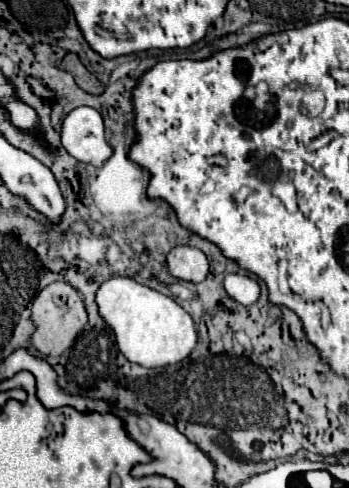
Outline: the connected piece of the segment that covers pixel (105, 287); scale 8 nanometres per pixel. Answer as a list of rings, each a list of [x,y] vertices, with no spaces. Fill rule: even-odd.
[[[111,276],[99,286],[95,302],[99,306],[99,316],[113,328],[119,350],[135,364],[145,368],[177,364],[185,360],[197,344],[197,330],[191,316],[173,298],[139,284],[133,278]]]

